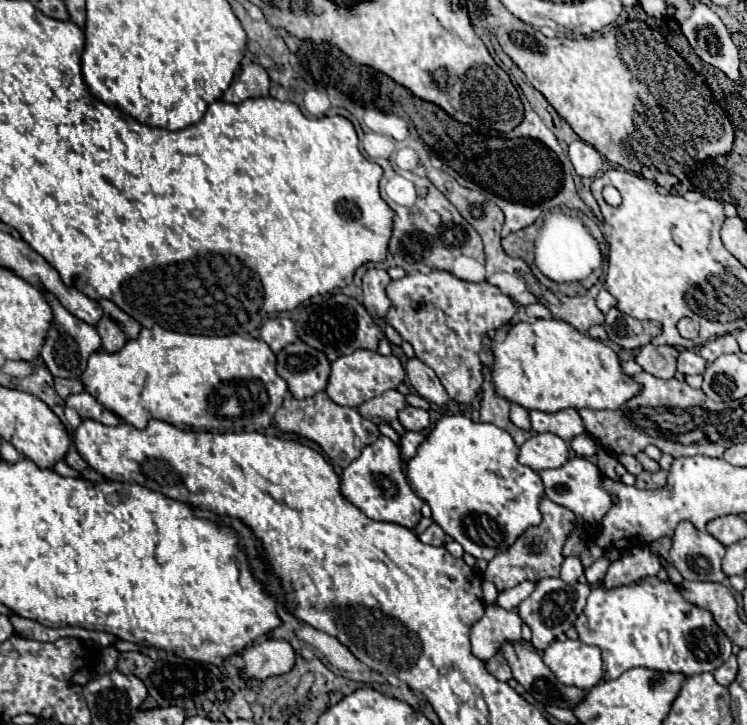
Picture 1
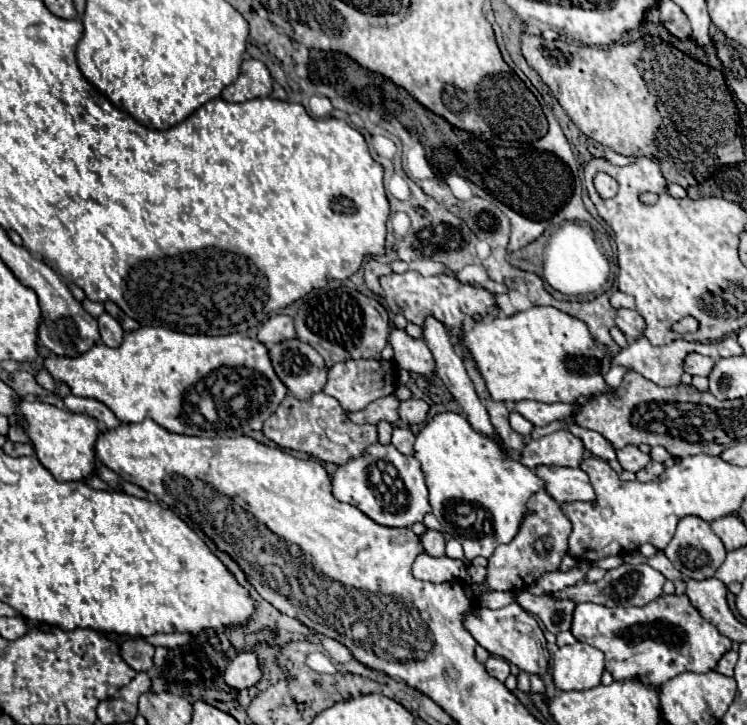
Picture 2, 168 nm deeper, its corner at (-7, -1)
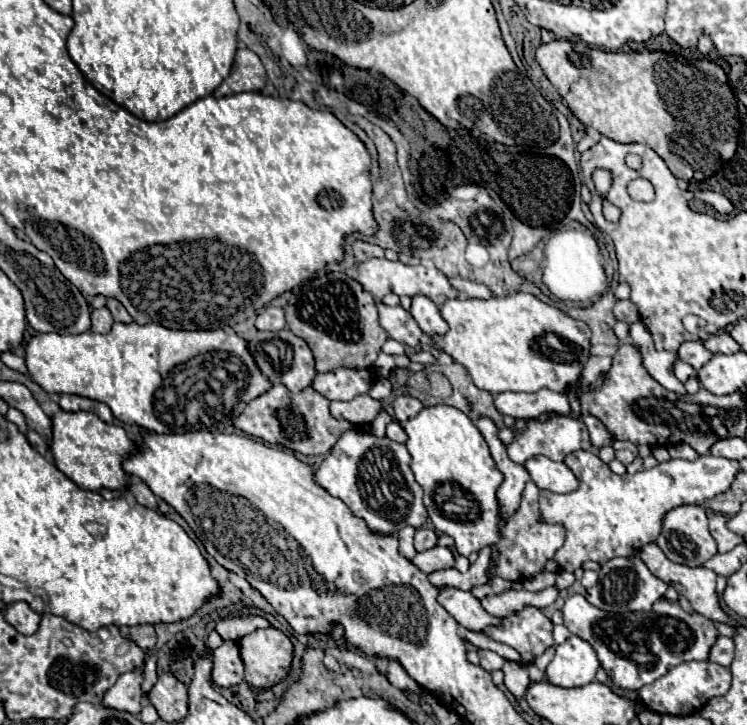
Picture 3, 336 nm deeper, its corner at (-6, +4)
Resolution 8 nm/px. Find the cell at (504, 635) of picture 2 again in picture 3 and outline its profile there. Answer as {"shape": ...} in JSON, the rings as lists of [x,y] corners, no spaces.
{"shape":[[[440,587],[438,593],[438,603],[466,629],[472,631],[482,631],[488,625],[498,625],[500,619],[488,615],[480,601],[468,593],[460,591],[456,587]]]}

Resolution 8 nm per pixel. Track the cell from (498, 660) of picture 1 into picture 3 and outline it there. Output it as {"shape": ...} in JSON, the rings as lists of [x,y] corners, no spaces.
{"shape":[[[478,649],[478,657],[480,657],[480,667],[486,671],[494,671],[494,669],[502,669],[504,659],[494,653],[494,651],[486,651],[486,649]]]}

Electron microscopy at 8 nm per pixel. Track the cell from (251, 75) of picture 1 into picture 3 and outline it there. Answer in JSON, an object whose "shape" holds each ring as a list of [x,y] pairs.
{"shape":[[[238,49],[230,75],[214,91],[216,97],[244,93],[244,91],[262,91],[266,85],[266,69],[256,53],[250,49]]]}

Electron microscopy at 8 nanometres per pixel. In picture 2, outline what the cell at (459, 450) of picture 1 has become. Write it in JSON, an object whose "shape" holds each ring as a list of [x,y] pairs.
{"shape":[[[443,412],[423,426],[415,442],[415,458],[421,462],[425,482],[429,488],[429,502],[433,514],[441,522],[441,532],[451,534],[461,542],[465,558],[473,560],[477,556],[489,558],[497,546],[509,544],[521,528],[521,520],[529,514],[527,502],[533,492],[545,490],[545,482],[529,468],[519,462],[519,456],[505,450],[495,438],[477,432],[463,414]]]}

